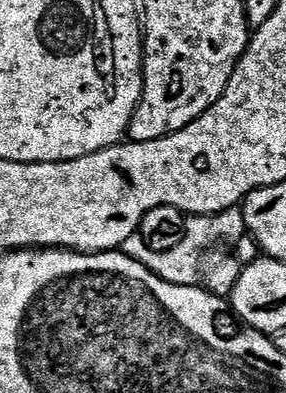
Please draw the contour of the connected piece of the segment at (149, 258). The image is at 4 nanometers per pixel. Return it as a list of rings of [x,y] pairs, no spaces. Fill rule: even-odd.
[[[244,209],[224,210],[222,214],[222,218],[216,214],[198,214],[201,222],[193,221],[193,226],[185,223],[183,244],[179,244],[179,248],[171,248],[171,252],[151,252],[151,248],[147,248],[147,244],[141,238],[140,233],[135,233],[125,241],[124,253],[134,258],[136,262],[144,264],[155,276],[159,276],[171,284],[176,286],[198,285],[203,278],[203,264],[201,266],[201,262],[206,257],[206,254],[201,251],[201,246],[205,246],[205,242],[209,242],[209,238],[213,238],[213,226],[217,226],[217,245],[219,248],[224,247],[228,242],[236,244],[241,237],[247,234],[241,229],[241,224],[245,221]]]

